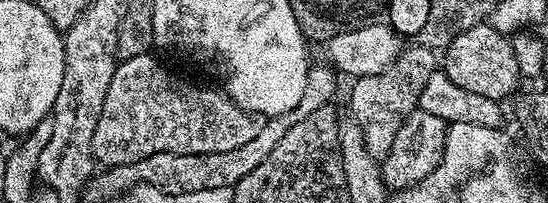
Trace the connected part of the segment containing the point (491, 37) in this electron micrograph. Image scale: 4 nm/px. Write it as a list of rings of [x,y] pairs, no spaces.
[[[485,22],[478,26],[470,26],[470,30],[456,32],[453,37],[448,44],[448,49],[444,52],[444,58],[442,54],[442,71],[450,78],[450,82],[462,86],[462,90],[471,90],[473,94],[482,94],[485,98],[494,98],[501,102],[507,101],[520,88],[518,87],[522,79],[520,57],[514,54],[511,39],[503,36],[498,30],[494,30],[491,23]]]

